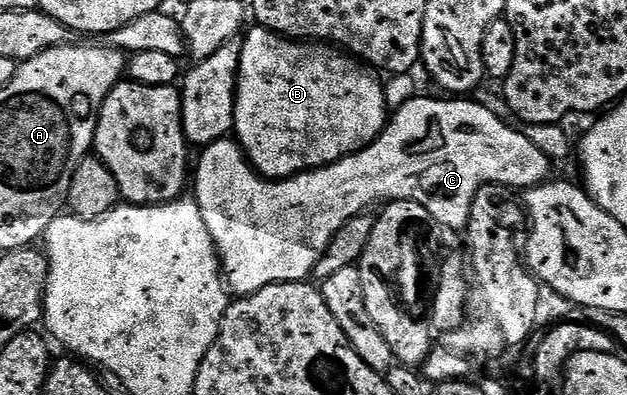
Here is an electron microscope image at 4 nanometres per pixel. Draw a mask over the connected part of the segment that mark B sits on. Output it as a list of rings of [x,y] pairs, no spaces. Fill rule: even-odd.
[[[253,25],[248,28],[244,32],[243,38],[240,40],[241,44],[241,60],[239,61],[239,69],[237,70],[237,100],[235,101],[235,105],[233,106],[233,129],[232,134],[235,136],[235,142],[238,146],[241,147],[242,154],[245,155],[246,159],[248,159],[250,165],[253,166],[254,170],[258,172],[264,179],[290,179],[293,175],[302,175],[305,171],[311,171],[314,167],[325,167],[329,163],[334,163],[335,161],[339,161],[343,157],[347,157],[348,155],[354,155],[356,151],[361,151],[366,147],[368,143],[373,142],[374,139],[377,138],[377,134],[379,134],[383,128],[385,128],[386,122],[391,114],[391,108],[388,103],[385,102],[385,88],[383,86],[382,80],[377,80],[378,76],[374,74],[372,70],[364,62],[358,61],[354,56],[346,53],[344,50],[338,49],[333,45],[326,45],[321,41],[298,41],[296,39],[290,39],[286,36],[279,35],[275,31],[269,31],[266,27],[260,25]]]

